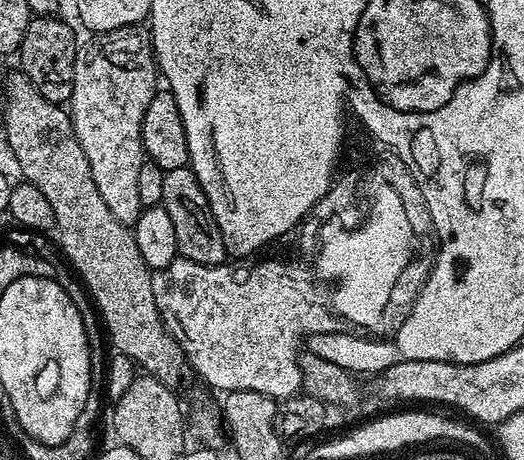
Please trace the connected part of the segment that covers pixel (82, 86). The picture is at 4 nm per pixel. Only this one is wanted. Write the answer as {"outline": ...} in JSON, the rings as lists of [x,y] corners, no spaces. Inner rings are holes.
{"outline":[[[137,28],[113,30],[107,36],[94,37],[94,42],[86,46],[84,43],[77,52],[75,84],[67,103],[79,148],[83,148],[83,156],[87,156],[87,164],[91,164],[95,188],[99,188],[99,196],[103,196],[107,208],[111,208],[111,216],[127,227],[132,227],[143,209],[139,200],[139,168],[143,168],[147,161],[141,139],[143,112],[147,112],[147,104],[151,104],[153,95],[159,90],[159,71],[153,57],[152,41],[139,31]]]}

